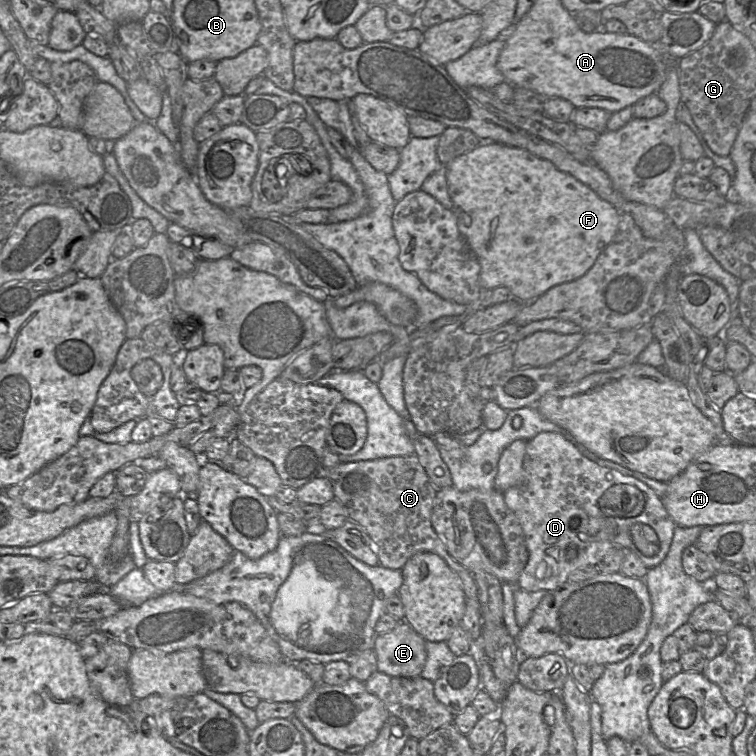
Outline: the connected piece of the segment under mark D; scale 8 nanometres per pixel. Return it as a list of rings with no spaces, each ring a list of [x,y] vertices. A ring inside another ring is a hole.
[[[541,432],[527,441],[523,468],[523,483],[503,493],[505,504],[515,514],[523,529],[529,554],[515,587],[529,592],[553,591],[567,582],[571,572],[585,566],[597,566],[614,548],[632,551],[648,569],[658,566],[666,558],[677,525],[667,512],[662,498],[641,480],[589,460],[572,442],[557,432]],[[617,484],[628,484],[643,492],[645,507],[639,516],[607,517],[601,512],[599,499],[610,487]]]

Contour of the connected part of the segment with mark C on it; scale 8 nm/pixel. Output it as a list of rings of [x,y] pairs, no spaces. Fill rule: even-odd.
[[[416,454],[340,462],[325,471],[333,485],[334,499],[346,510],[348,520],[360,524],[373,541],[379,564],[401,570],[410,557],[419,552],[439,555],[461,581],[466,600],[478,600],[473,573],[458,563],[435,532],[431,514],[437,488],[432,484]]]

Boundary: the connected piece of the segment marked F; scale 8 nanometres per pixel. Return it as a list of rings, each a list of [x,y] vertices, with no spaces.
[[[481,142],[474,150],[454,158],[444,167],[447,171],[448,191],[453,203],[452,212],[457,218],[460,233],[480,263],[479,285],[483,290],[506,287],[510,290],[512,298],[521,303],[536,300],[551,288],[575,281],[585,275],[616,235],[620,212],[613,205],[601,199],[591,188],[573,176],[560,171],[549,160],[541,159],[526,149],[511,147],[497,142]]]

